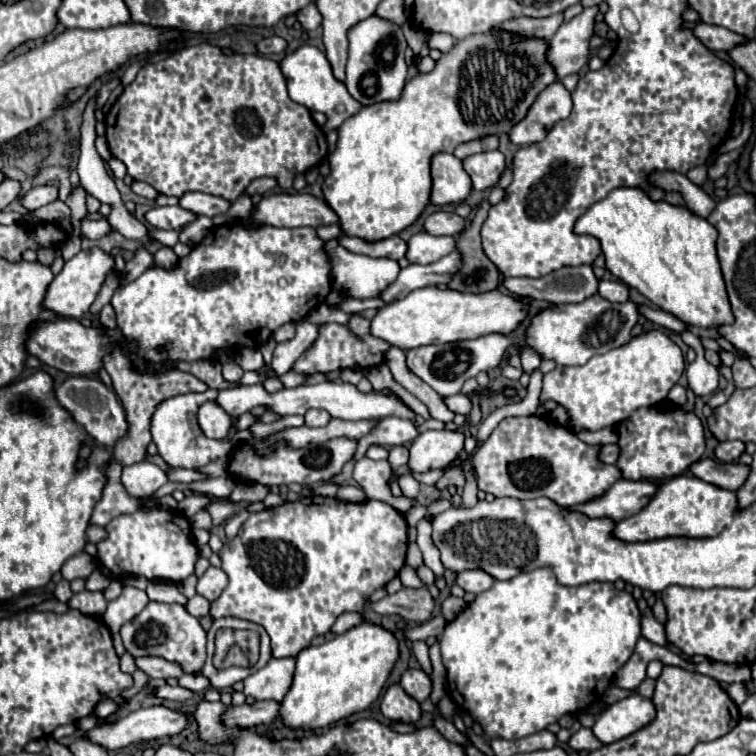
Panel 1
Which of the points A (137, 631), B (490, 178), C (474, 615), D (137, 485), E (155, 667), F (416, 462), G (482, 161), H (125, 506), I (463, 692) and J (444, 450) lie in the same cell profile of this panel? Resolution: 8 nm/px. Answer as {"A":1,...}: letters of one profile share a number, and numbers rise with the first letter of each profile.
{"A":1,"B":2,"C":3,"D":4,"E":5,"F":6,"G":2,"H":7,"I":3,"J":6}

